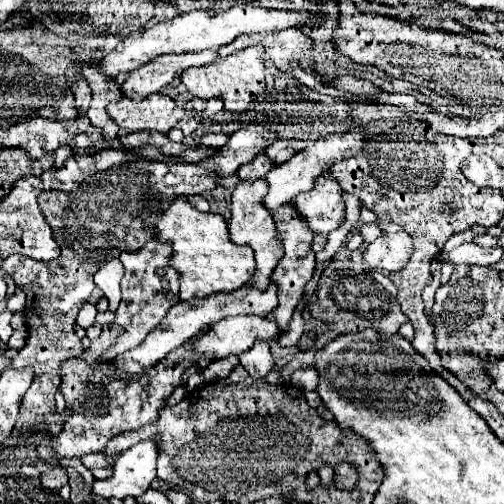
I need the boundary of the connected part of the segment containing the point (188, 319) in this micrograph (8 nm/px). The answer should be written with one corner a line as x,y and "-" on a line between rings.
269,284
269,288
265,292
255,290
253,286
243,286
235,292
229,294
219,294
219,296
211,296
211,298
203,298
203,300
189,300
189,302
177,302
167,316
161,320
161,324
147,334
145,342
141,342
141,346
121,354
117,358
117,366
115,366
115,376
121,380
131,380
131,378
139,378
141,374
145,374
145,370
153,368
157,362
161,362
171,350
183,346
189,338
193,338
195,334
199,334
201,330
205,330
207,326
211,326
213,322
219,322
221,318
227,316
237,316
237,314
261,314
267,316
269,312
273,312
277,308
277,288
275,284

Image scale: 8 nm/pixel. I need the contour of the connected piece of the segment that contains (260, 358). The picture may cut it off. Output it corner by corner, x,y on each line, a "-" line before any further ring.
263,340
255,342
251,350
239,354
239,360
241,360
241,366
255,380
267,376
271,372
271,368
273,368
273,358
271,358
271,352
269,352
269,344
263,342

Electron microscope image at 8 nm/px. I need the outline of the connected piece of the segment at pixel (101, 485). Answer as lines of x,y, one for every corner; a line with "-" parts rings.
139,442
123,452
113,462
113,474
107,480
95,480
91,492
111,500
125,500
127,496
139,498
155,478
155,462
157,462
157,442

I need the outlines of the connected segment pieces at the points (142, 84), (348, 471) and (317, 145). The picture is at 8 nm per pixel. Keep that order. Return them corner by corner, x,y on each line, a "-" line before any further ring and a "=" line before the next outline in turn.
203,50
203,52
189,52
189,54
177,54
177,56
157,56
149,60
145,66
133,70
127,74
127,80
121,78
119,88
121,94
133,100
143,100
149,94
159,92
163,86
171,84
175,76
179,76
183,70
191,66
203,66
211,64
217,58
215,50
=
349,463
339,464
337,467
337,475
335,470
335,484
339,488
352,490
357,484
358,474
355,466
=
361,132
331,134
331,136
323,138
323,140
315,140
309,148
301,150
301,152
295,154
291,160
273,166
273,168
265,174
265,180
267,180
267,184
269,184
269,192
267,192
265,198
263,198
265,208
269,208
271,212
275,212
279,206
291,202
297,194
309,190
309,188
315,184
315,180
319,178
319,174
327,172
331,164
335,164
335,162
339,162
339,160
343,160
343,158
355,156
355,154
365,146
365,140
367,140
367,136
361,134

